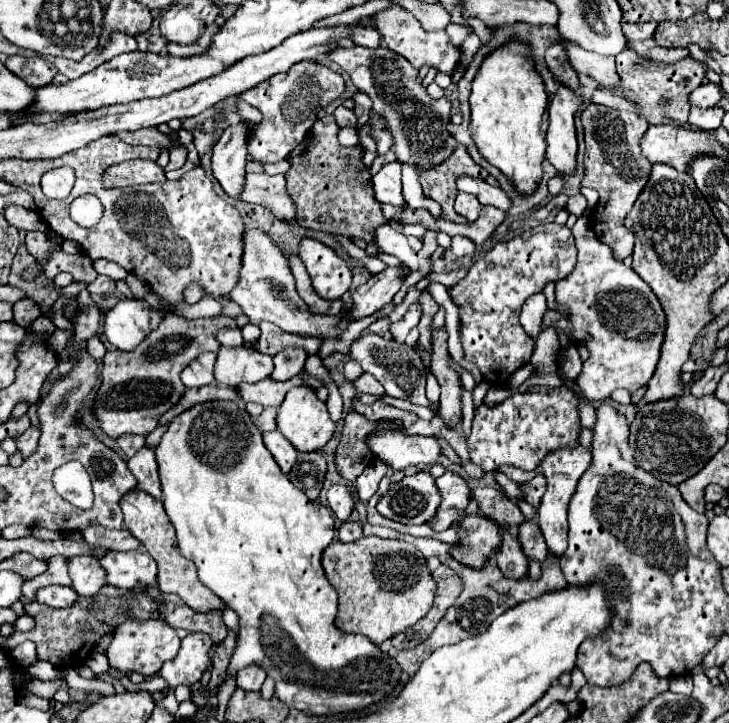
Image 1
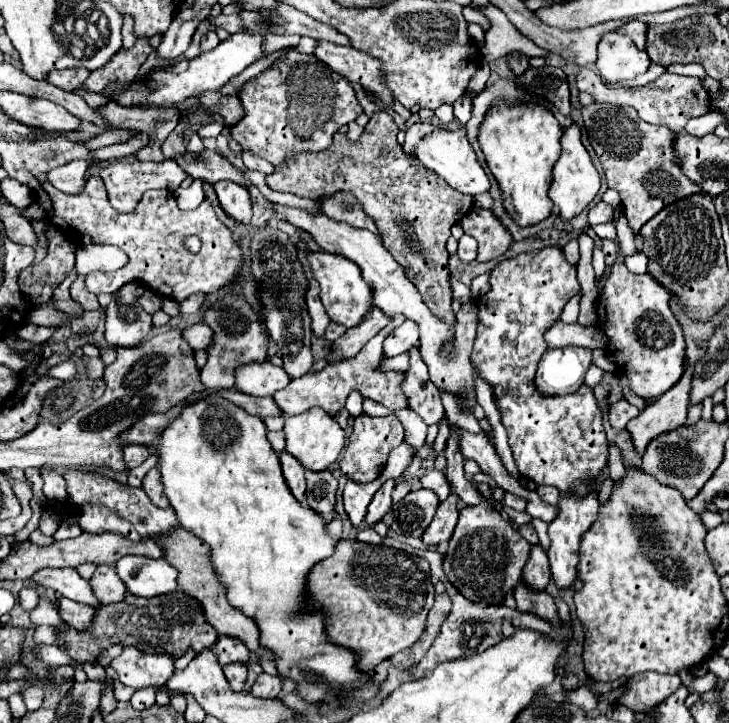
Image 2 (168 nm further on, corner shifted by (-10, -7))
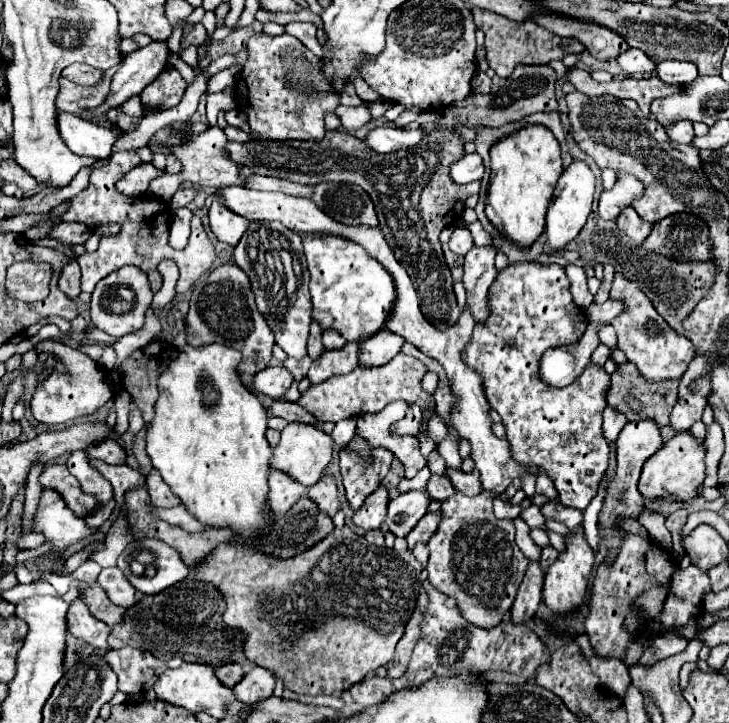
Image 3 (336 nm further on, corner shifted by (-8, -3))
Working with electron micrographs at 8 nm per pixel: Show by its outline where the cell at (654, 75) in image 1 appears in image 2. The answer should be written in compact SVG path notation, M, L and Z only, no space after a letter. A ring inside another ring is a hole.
M581 68L577 74L577 88L581 92L587 92L593 96L595 102L611 102L611 104L619 104L619 106L633 106L639 112L639 118L649 122L649 124L657 124L657 126L667 126L671 128L675 134L683 132L685 124L691 118L703 116L709 112L707 108L707 92L701 86L699 78L689 78L689 76L677 76L677 74L663 74L659 76L655 82L649 82L647 86L641 88L607 88L599 76L597 70L593 68Z

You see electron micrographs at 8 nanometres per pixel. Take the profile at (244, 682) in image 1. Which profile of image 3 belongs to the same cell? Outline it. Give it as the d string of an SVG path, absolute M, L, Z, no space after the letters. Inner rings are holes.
M255 666L243 676L243 680L233 688L233 692L241 702L253 704L271 696L273 688L275 688L275 676L269 670Z

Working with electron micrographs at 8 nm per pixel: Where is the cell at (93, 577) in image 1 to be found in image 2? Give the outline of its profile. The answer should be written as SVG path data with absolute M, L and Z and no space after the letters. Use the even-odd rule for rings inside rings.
M107 564L97 566L97 570L91 578L91 586L93 586L93 592L101 604L121 602L121 600L125 600L125 594L127 594L127 586L117 576L115 568L107 566Z

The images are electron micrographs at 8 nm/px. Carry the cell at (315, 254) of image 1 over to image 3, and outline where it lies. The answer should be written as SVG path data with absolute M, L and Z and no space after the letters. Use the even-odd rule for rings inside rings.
M307 234L303 238L307 268L311 274L309 292L313 300L313 318L321 328L335 328L345 340L361 340L383 328L395 300L393 278L377 260L351 240L339 236Z

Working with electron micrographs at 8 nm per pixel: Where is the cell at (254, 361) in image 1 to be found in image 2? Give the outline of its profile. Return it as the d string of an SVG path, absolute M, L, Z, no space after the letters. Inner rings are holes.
M267 360L259 364L243 364L243 368L237 372L235 388L249 396L273 396L287 384L289 374Z

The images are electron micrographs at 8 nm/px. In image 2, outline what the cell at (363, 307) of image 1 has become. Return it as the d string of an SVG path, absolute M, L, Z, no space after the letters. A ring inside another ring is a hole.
M373 308L371 316L367 316L367 320L363 320L363 324L359 324L359 328L351 328L347 330L339 340L335 340L331 344L331 352L327 354L327 362L339 362L339 360L347 360L357 356L357 352L381 330L389 324L391 320L387 320L387 316L383 316L383 312L379 312L377 308Z

